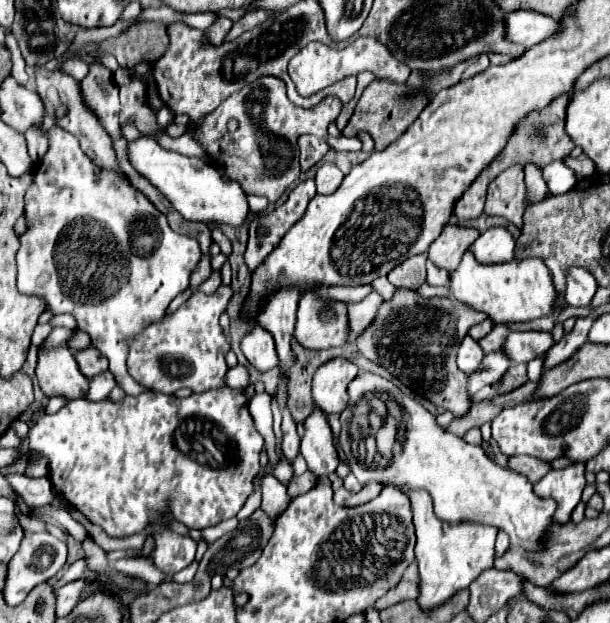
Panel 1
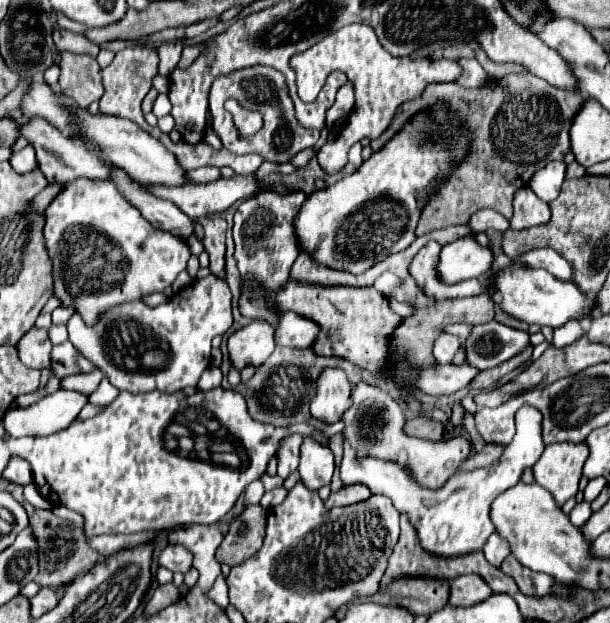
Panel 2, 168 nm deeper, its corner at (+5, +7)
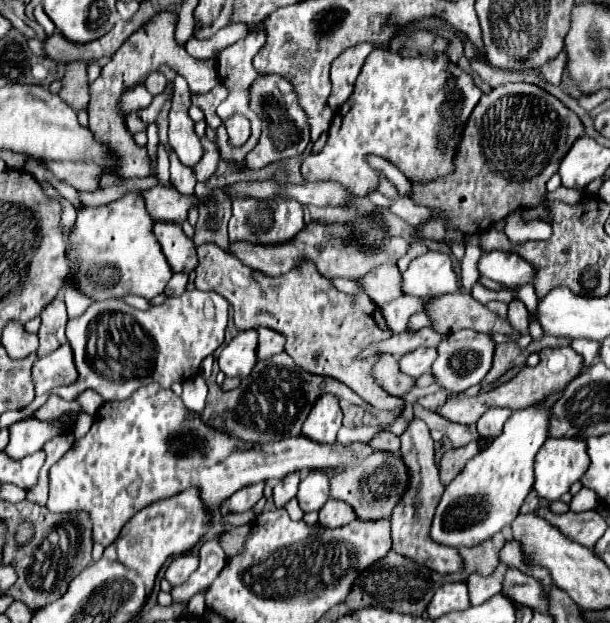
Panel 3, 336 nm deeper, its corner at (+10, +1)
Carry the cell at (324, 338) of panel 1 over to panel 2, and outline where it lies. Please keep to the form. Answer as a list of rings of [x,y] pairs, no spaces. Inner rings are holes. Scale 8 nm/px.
[[[287,311],[277,323],[275,341],[279,345],[307,349],[315,343],[315,335],[319,335],[319,323],[311,323],[311,319],[303,319],[303,315],[295,315],[295,311]]]

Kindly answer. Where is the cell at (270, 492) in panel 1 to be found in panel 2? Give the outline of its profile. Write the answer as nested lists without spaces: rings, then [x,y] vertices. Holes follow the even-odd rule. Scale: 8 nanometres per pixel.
[[[257,479],[257,481],[253,481],[253,483],[245,489],[245,505],[257,505],[257,503],[261,501],[263,493],[265,493],[263,483],[261,483],[259,479]]]

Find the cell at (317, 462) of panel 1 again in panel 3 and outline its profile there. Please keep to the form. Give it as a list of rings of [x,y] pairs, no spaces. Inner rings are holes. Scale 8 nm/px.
[[[312,471],[308,477],[300,481],[298,489],[298,503],[304,513],[320,511],[322,505],[328,501],[328,475],[322,471]]]

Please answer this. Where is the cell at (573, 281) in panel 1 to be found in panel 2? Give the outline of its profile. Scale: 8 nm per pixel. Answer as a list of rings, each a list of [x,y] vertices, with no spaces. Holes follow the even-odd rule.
[[[533,249],[533,251],[527,251],[525,255],[521,255],[519,261],[529,265],[529,267],[547,269],[557,279],[575,283],[575,269],[555,249]]]

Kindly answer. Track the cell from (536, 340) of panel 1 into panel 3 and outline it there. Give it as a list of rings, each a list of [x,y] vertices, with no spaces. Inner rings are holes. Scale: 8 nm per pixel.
[[[462,329],[458,333],[446,335],[436,349],[438,349],[438,357],[436,357],[430,373],[434,375],[434,381],[448,393],[464,393],[466,389],[478,385],[484,379],[484,375],[488,373],[488,369],[492,367],[494,343],[492,343],[490,335],[486,335],[486,333]]]

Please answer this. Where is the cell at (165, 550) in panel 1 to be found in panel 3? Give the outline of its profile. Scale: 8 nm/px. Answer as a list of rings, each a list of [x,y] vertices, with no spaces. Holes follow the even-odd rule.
[[[186,553],[186,555],[174,557],[170,567],[166,569],[166,579],[170,581],[172,587],[182,585],[194,573],[194,569],[198,569],[198,555]]]

